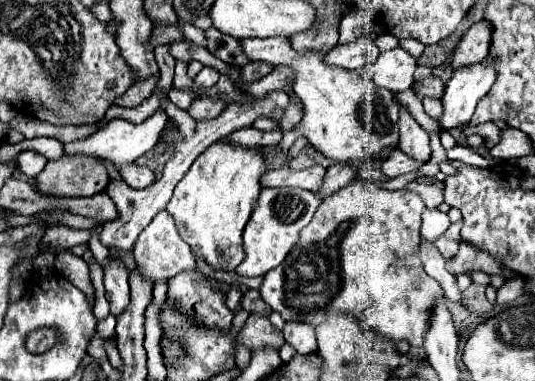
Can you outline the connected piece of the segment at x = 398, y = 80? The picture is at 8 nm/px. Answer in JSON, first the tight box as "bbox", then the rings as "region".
{"bbox":[365,46,417,92],"region":[[[397,46],[393,50],[381,52],[373,64],[365,66],[365,76],[377,86],[389,88],[391,92],[403,92],[413,86],[415,68],[417,60],[407,50]]]}

